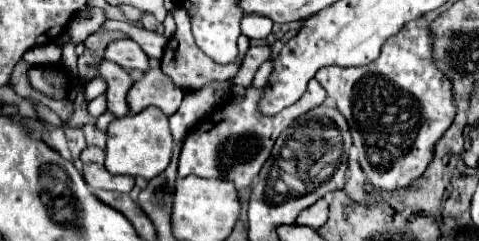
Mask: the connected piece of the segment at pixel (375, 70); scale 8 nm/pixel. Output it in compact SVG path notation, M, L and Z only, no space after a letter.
M407 23L397 35L389 37L383 43L381 55L365 67L323 67L321 71L317 71L315 79L325 87L327 95L335 99L337 109L345 115L351 127L353 145L363 149L359 165L367 175L367 181L381 191L407 187L411 181L421 177L427 165L433 161L437 141L455 119L457 107L453 101L451 79L443 71L439 71L433 61L433 33L429 29L429 23Z

